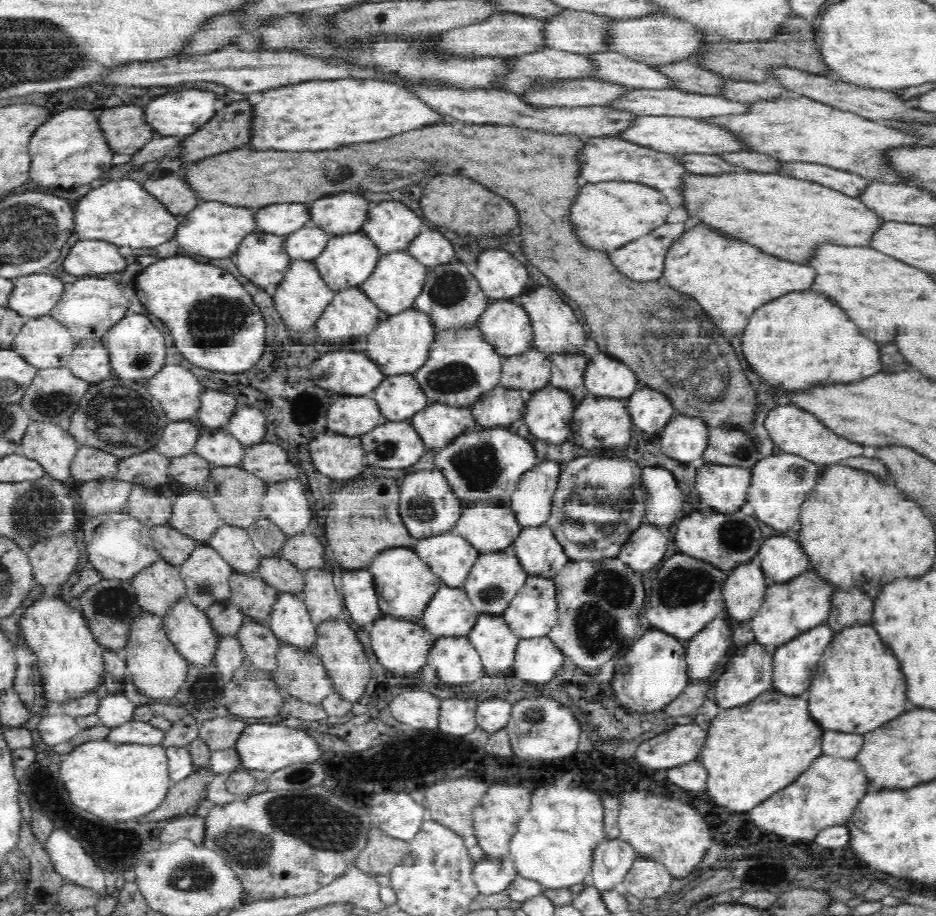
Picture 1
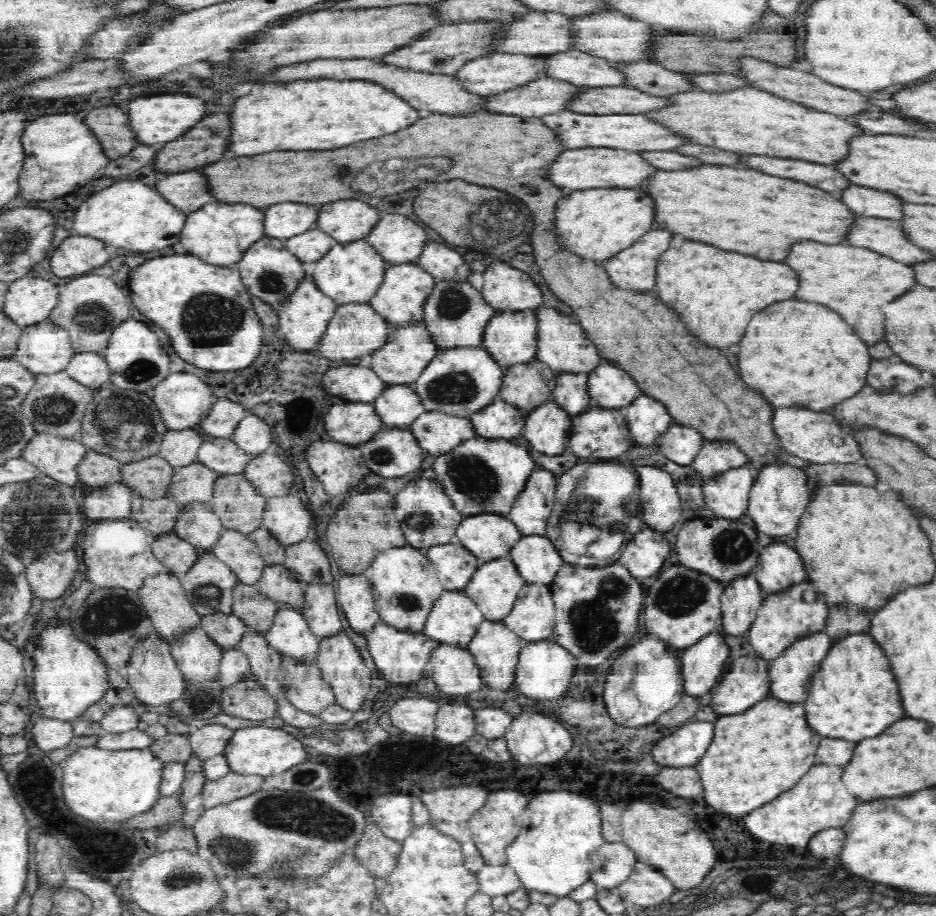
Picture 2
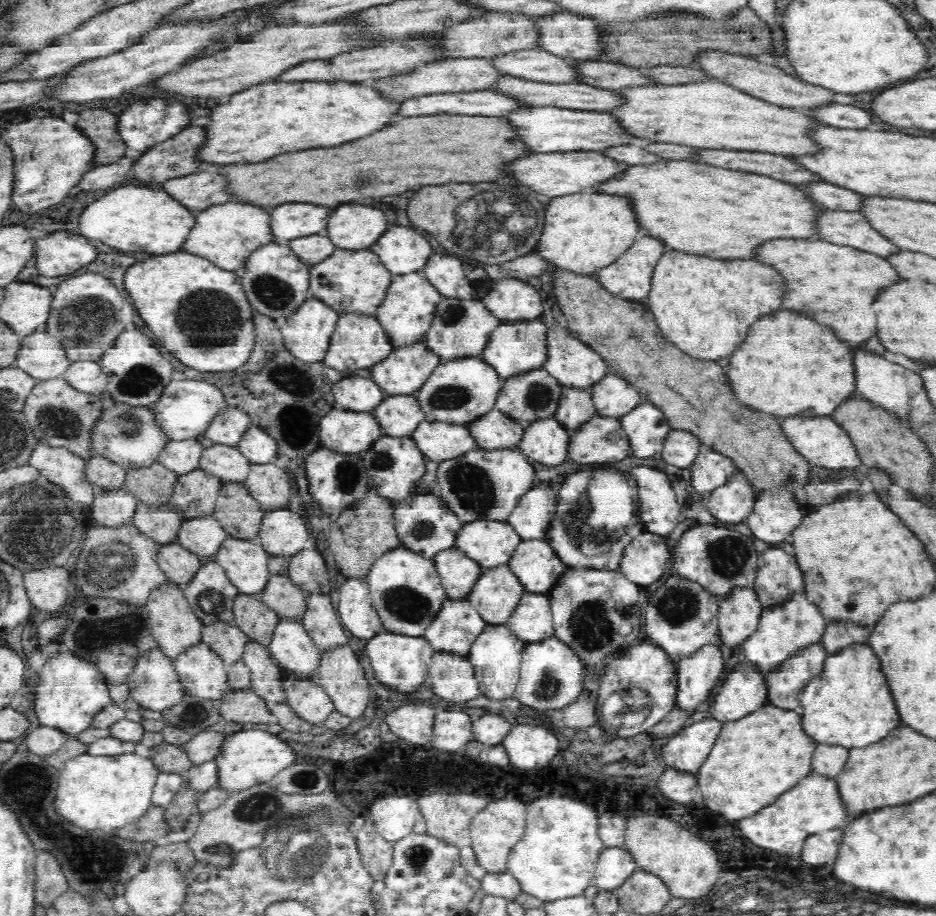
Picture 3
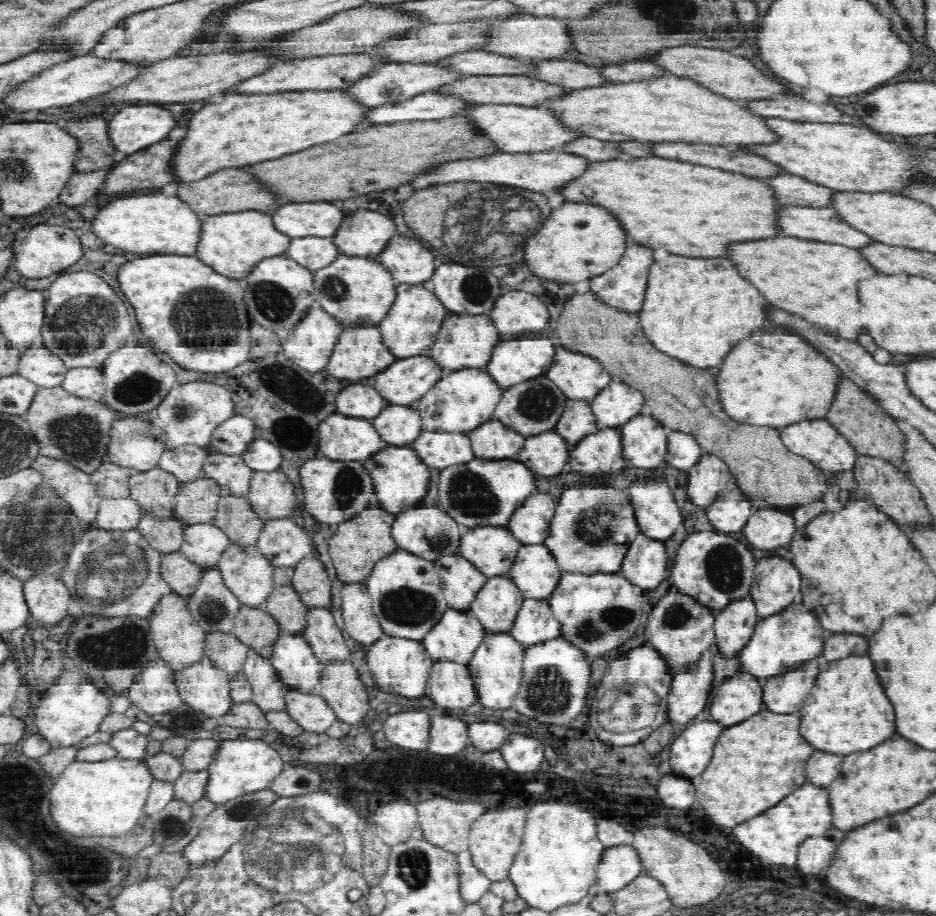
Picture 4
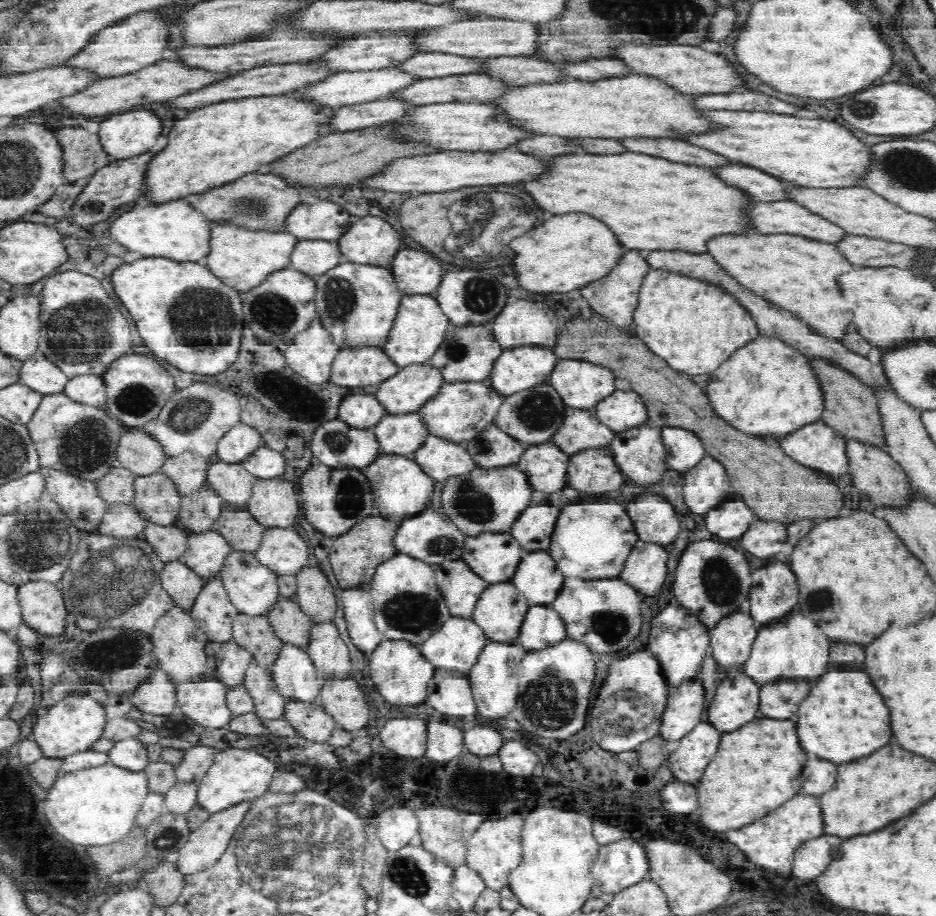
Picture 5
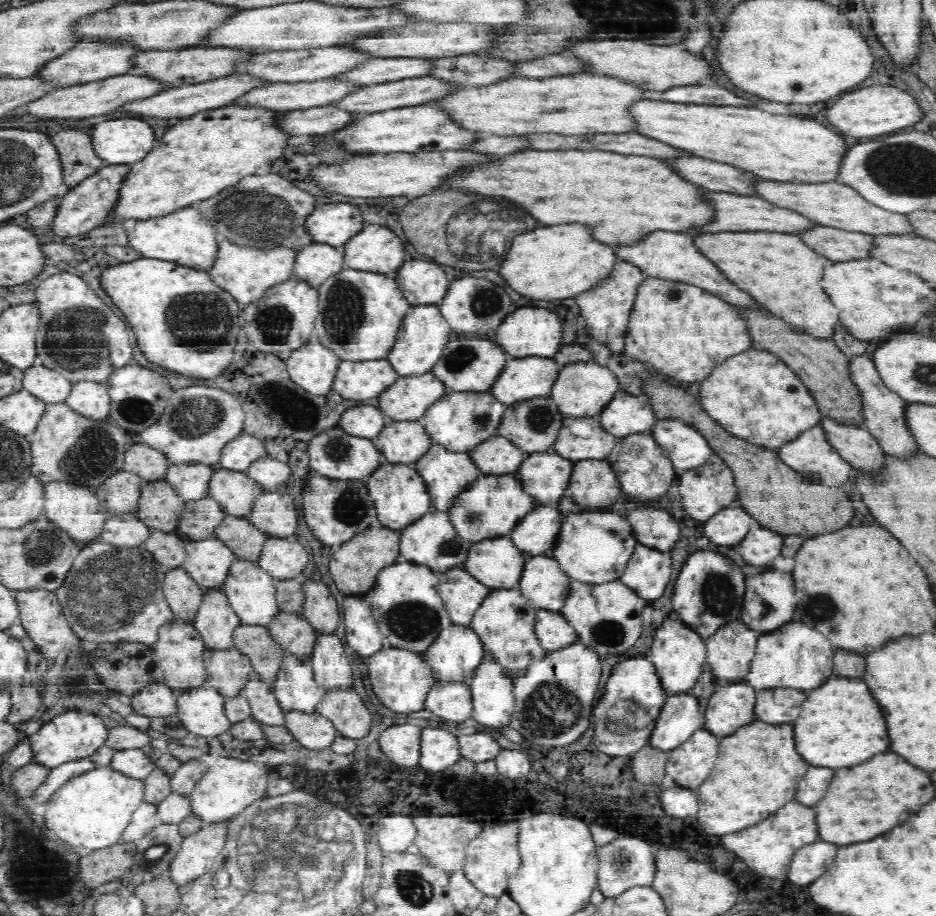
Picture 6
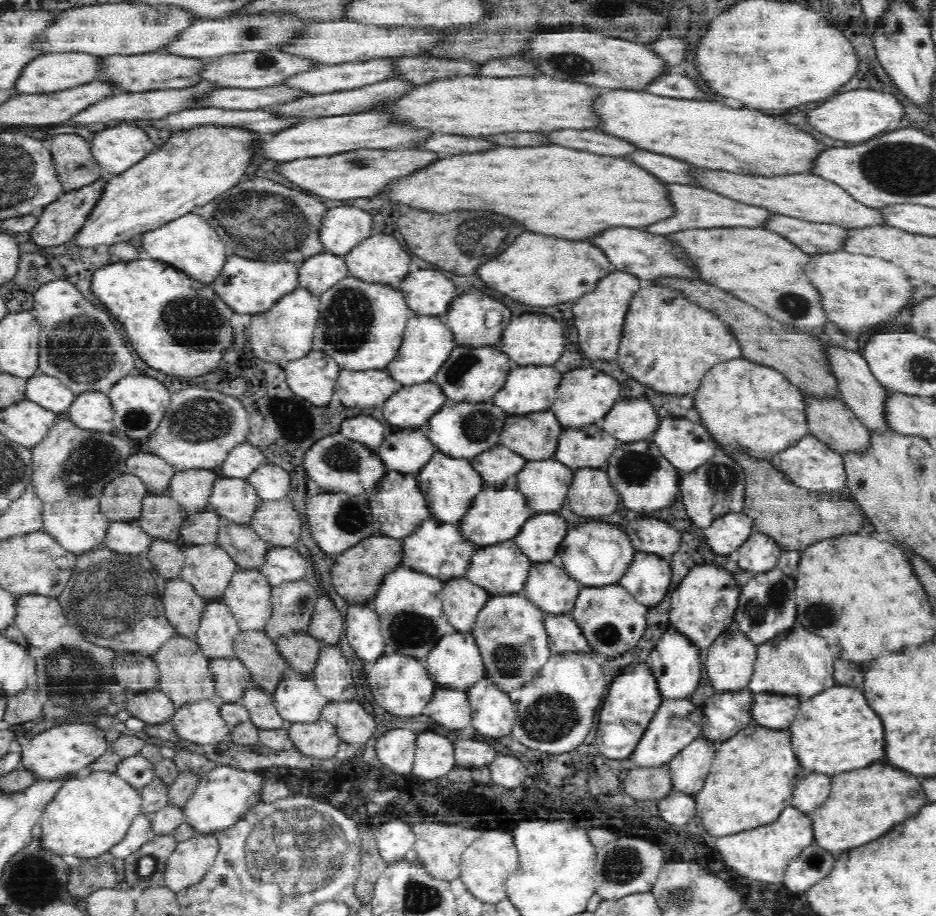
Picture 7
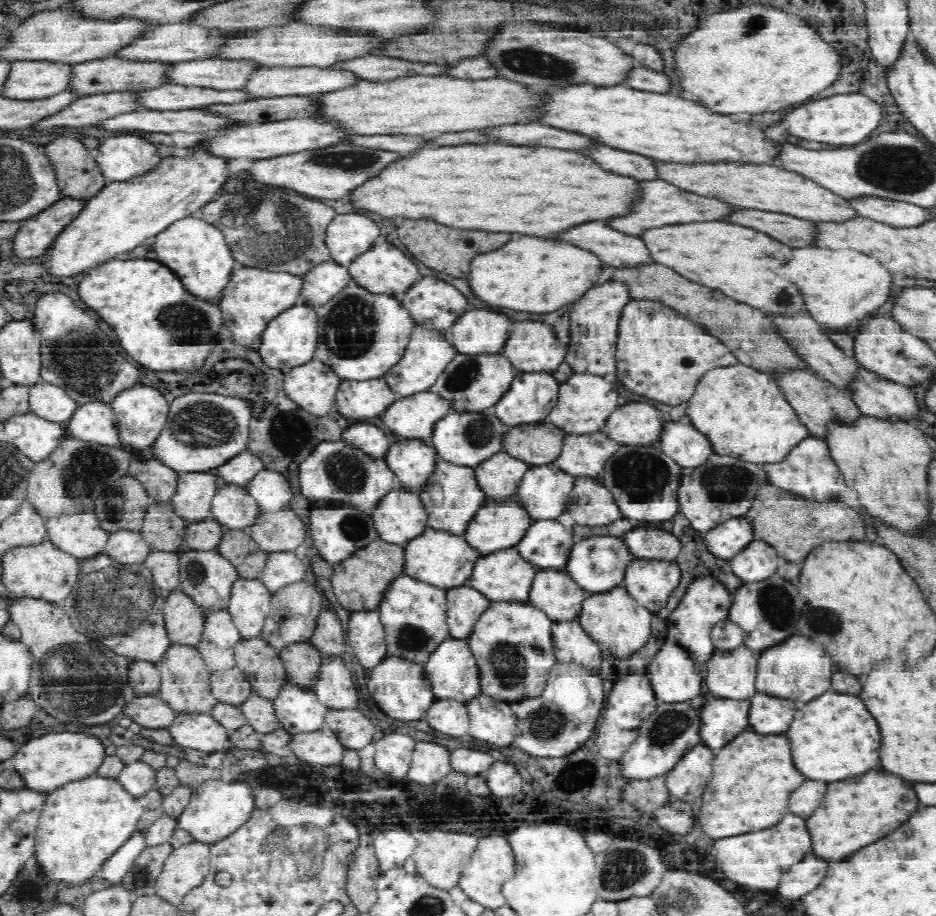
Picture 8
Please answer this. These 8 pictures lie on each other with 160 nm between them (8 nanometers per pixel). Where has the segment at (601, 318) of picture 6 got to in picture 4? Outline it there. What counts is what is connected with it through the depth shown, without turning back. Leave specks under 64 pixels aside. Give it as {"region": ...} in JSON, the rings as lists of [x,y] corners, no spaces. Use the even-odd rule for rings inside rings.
{"region":[[[630,241],[622,258],[612,268],[602,274],[590,278],[590,288],[603,298],[610,306],[624,311],[640,311],[645,301],[645,292],[648,288],[651,266],[654,264],[654,249]]]}

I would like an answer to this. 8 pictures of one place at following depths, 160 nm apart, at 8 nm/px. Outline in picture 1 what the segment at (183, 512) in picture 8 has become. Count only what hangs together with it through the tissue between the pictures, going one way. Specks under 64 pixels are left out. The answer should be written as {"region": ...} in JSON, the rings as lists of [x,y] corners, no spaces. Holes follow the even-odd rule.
{"region":[[[184,419],[170,421],[163,430],[156,450],[169,458],[192,452],[192,448],[200,433],[200,426],[195,420]]]}

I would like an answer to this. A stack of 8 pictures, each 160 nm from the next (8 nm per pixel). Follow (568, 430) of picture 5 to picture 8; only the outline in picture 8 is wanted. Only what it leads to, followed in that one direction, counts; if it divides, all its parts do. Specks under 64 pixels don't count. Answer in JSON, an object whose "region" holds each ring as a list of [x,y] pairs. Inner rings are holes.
{"region":[[[603,428],[586,434],[566,433],[555,463],[575,477],[601,475],[606,461],[620,446]]]}

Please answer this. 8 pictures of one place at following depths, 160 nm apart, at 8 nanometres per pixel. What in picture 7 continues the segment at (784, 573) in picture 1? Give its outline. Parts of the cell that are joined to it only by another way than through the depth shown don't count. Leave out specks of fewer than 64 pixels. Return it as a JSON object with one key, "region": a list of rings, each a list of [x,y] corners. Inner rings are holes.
{"region":[[[777,566],[762,573],[757,573],[741,587],[739,605],[735,614],[735,626],[743,630],[757,645],[774,638],[776,634],[797,624],[797,600],[795,579],[784,574]]]}

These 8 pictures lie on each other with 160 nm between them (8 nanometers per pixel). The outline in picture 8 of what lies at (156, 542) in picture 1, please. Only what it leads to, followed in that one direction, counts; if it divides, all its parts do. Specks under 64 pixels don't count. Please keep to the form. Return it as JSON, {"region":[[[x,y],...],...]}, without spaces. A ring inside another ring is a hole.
{"region":[[[180,588],[169,591],[162,607],[171,642],[197,646],[201,641],[206,610]]]}

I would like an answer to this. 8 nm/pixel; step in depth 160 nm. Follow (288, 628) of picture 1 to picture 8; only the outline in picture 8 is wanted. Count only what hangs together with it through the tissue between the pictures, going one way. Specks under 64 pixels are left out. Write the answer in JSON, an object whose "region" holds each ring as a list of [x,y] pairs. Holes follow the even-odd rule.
{"region":[[[287,681],[272,701],[281,726],[290,734],[302,730],[320,730],[325,726],[329,708],[317,700],[312,687]]]}

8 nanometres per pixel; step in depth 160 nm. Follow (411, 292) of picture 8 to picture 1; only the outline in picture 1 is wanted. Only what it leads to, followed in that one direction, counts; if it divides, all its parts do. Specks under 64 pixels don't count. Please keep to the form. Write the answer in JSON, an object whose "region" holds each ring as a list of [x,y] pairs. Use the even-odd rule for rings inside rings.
{"region":[[[383,200],[369,203],[368,214],[360,226],[380,249],[406,250],[408,242],[424,227],[422,218],[402,204],[400,200]]]}

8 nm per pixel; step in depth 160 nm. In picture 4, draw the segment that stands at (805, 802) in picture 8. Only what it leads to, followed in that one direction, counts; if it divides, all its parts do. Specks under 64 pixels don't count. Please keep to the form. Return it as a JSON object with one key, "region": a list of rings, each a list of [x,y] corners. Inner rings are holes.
{"region":[[[816,750],[806,766],[808,782],[816,782],[816,786],[829,786],[832,780],[840,776],[844,756],[842,754],[832,754],[832,752],[822,752]]]}

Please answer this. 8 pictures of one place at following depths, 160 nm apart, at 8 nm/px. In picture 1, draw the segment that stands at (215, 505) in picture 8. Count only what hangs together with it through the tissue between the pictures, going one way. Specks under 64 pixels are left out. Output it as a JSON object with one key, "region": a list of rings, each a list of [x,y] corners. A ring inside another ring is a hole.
{"region":[[[224,430],[202,431],[192,448],[214,466],[239,465],[244,458],[245,445]]]}

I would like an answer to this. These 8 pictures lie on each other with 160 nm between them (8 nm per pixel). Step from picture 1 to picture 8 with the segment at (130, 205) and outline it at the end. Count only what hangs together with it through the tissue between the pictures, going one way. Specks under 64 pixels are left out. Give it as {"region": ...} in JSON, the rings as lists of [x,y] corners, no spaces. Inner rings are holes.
{"region":[[[191,215],[173,222],[156,234],[153,252],[157,254],[158,261],[179,275],[184,286],[200,298],[218,300],[220,290],[228,282],[230,272],[236,264],[223,232],[204,219],[193,218]]]}

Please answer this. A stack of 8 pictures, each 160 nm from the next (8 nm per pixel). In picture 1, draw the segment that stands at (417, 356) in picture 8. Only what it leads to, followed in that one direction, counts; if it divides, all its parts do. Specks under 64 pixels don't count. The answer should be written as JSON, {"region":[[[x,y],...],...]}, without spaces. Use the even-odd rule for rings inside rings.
{"region":[[[390,250],[380,254],[376,268],[359,286],[381,311],[392,315],[405,307],[412,307],[425,281],[427,266],[416,260],[407,250]]]}

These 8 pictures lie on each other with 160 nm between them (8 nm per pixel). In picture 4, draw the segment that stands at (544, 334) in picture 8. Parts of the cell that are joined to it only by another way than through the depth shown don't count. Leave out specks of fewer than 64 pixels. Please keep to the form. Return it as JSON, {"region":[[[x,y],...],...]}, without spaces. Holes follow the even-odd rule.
{"region":[[[503,289],[489,315],[502,340],[516,338],[519,333],[549,331],[546,305],[528,291]]]}

